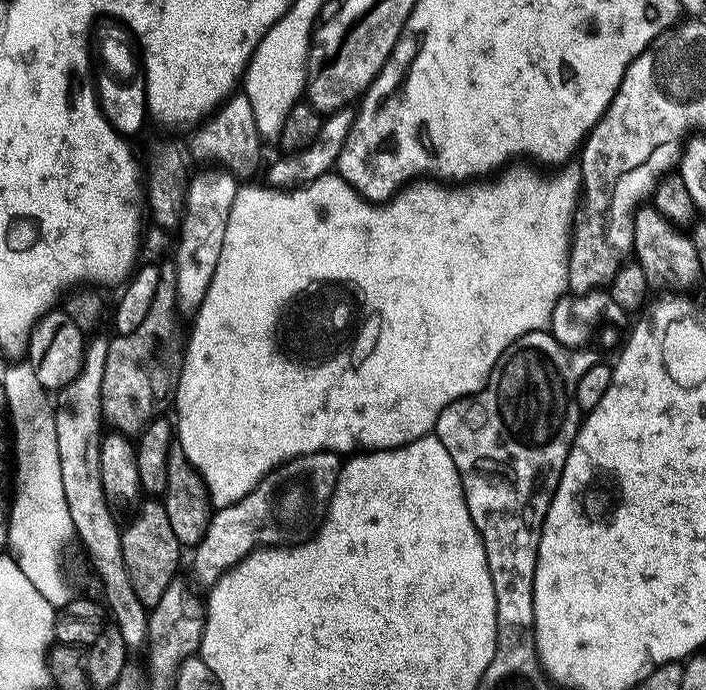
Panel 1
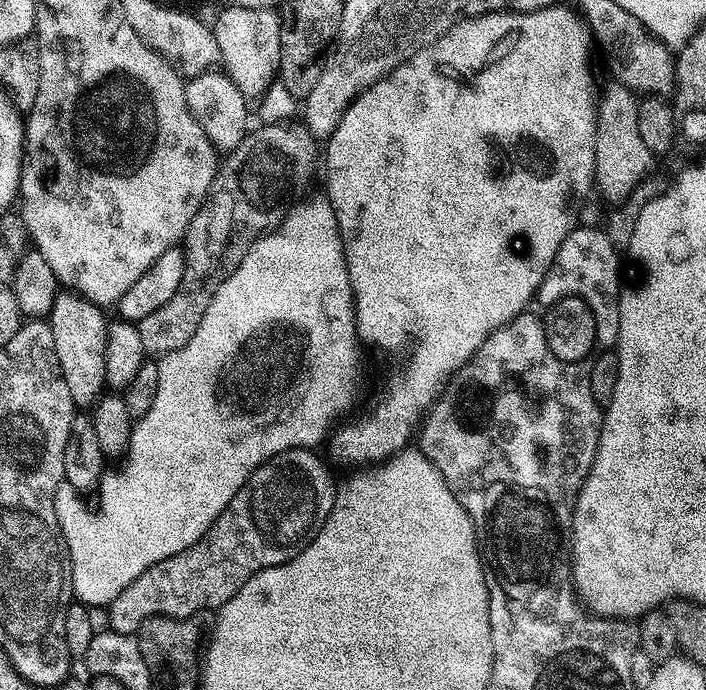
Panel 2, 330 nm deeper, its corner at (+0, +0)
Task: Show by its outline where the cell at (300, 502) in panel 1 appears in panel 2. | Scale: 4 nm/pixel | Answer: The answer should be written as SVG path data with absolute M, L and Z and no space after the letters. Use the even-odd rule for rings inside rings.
M291 448L282 454L272 456L262 466L258 466L250 474L250 478L230 498L226 510L218 514L218 518L190 546L181 552L175 552L170 558L158 562L147 568L122 594L112 596L112 605L108 608L107 627L118 634L127 636L139 633L141 624L152 616L169 616L170 618L186 618L195 612L208 612L218 610L238 590L242 590L245 582L254 574L287 560L293 560L303 548L312 543L312 539L320 532L320 527L326 522L330 510L334 506L338 488L332 485L332 476L328 468L316 457L315 451L306 448Z

